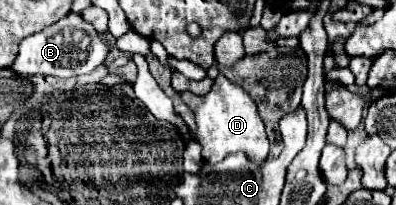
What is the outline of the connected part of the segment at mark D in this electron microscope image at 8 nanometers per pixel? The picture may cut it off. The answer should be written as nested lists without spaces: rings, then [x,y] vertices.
[[[219,75],[213,81],[213,87],[207,95],[193,95],[193,93],[181,93],[181,99],[189,105],[189,109],[195,115],[197,135],[195,141],[201,145],[201,157],[205,163],[221,161],[225,155],[243,151],[249,161],[259,163],[267,159],[269,155],[269,141],[265,133],[265,125],[257,113],[255,101],[241,89],[241,85],[233,85],[227,81],[225,75]]]

